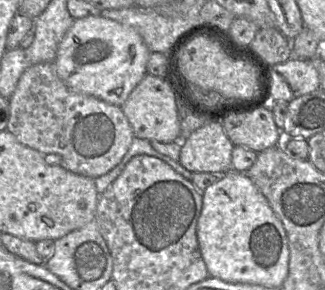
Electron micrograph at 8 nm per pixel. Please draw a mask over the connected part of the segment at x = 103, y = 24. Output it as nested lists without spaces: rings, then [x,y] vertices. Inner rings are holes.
[[[102,16],[76,19],[61,41],[55,65],[60,79],[71,90],[122,107],[148,74],[151,51],[132,27]]]

